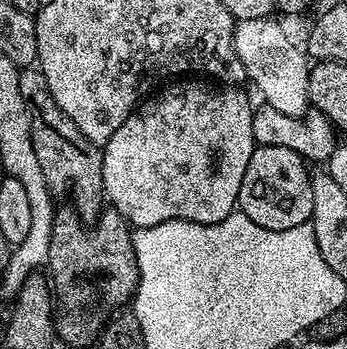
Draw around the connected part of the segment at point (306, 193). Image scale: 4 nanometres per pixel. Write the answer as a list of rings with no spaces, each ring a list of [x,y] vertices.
[[[257,146],[246,164],[242,188],[238,192],[239,213],[267,230],[303,226],[312,216],[312,180],[305,159],[285,146]]]

